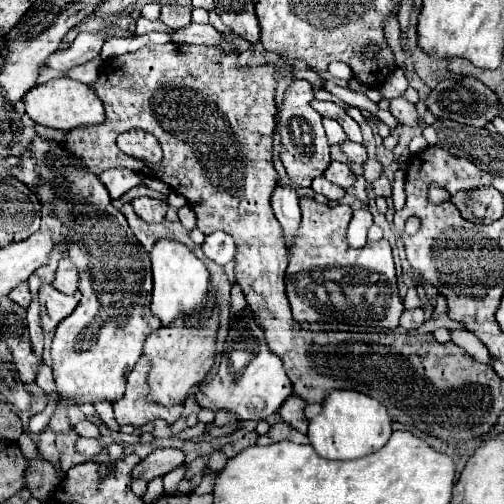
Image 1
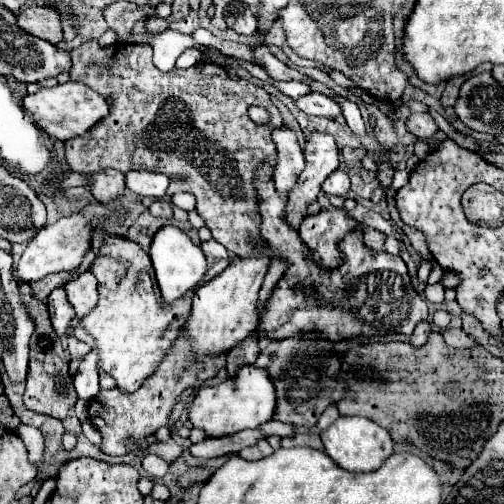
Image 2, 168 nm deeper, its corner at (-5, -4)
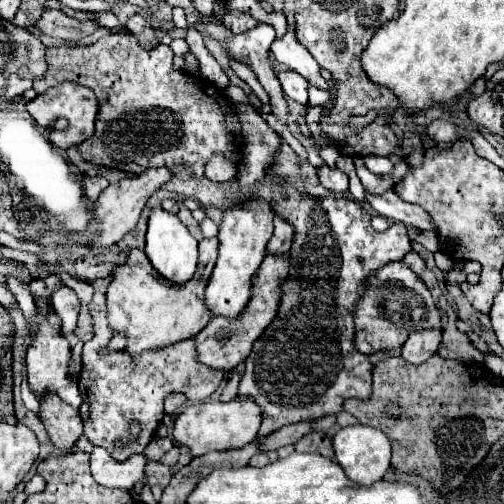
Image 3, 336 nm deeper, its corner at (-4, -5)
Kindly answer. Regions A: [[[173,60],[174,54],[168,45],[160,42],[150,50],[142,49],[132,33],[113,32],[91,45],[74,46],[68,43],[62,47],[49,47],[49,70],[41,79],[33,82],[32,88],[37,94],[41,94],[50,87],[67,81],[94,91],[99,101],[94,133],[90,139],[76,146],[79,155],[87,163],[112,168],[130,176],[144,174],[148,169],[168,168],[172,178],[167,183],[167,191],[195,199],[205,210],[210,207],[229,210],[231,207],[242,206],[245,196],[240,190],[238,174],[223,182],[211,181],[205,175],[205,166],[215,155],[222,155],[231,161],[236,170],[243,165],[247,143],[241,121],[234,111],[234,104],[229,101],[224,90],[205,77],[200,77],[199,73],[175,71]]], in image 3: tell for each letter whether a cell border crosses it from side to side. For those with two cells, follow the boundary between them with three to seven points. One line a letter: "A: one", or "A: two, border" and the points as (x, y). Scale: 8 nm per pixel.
A: one

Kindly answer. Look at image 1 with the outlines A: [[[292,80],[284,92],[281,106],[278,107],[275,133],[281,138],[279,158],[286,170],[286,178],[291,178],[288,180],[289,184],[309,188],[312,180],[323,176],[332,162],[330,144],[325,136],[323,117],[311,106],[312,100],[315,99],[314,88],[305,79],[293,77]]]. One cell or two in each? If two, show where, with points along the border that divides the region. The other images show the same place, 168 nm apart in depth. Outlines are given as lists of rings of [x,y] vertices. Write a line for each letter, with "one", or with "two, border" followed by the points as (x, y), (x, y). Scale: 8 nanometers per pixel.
A: one

